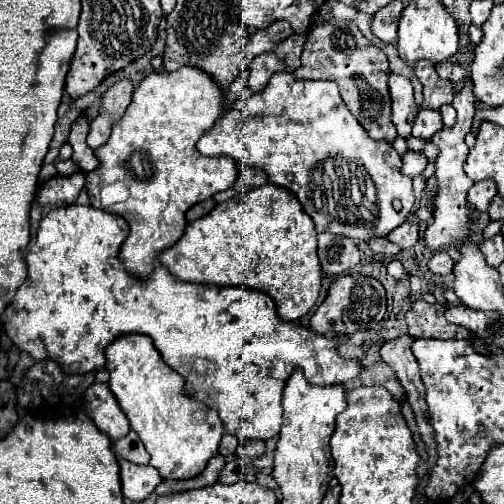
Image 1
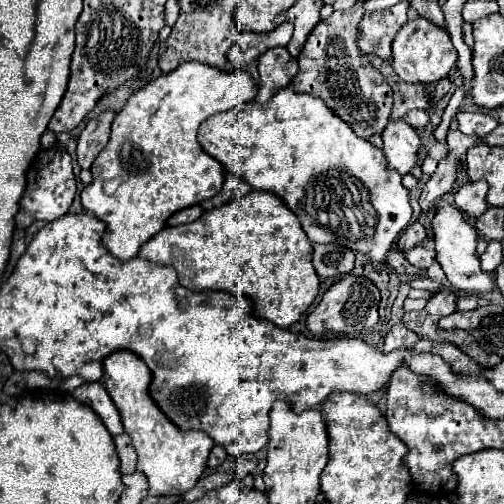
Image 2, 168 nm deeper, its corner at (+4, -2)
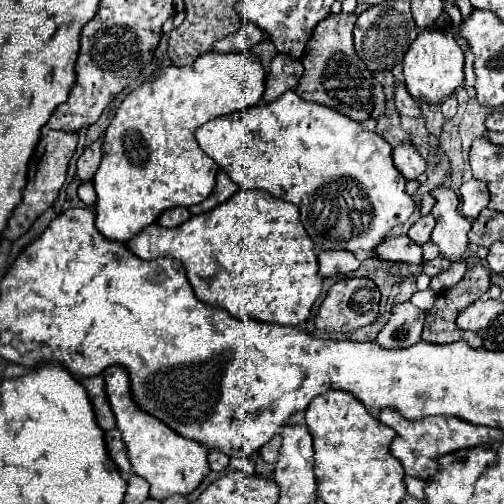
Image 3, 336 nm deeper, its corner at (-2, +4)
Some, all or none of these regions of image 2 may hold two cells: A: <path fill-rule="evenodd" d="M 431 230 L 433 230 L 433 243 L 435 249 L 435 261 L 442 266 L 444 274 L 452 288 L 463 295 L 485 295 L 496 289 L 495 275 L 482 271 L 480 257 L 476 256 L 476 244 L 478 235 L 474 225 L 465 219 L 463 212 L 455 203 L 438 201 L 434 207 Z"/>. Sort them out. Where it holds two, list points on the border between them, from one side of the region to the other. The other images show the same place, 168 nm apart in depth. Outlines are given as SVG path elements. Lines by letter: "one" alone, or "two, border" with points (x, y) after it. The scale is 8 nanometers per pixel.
A: one

